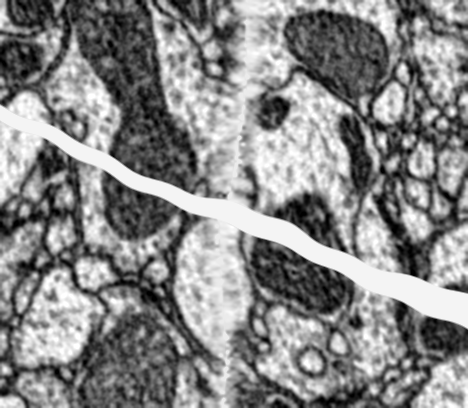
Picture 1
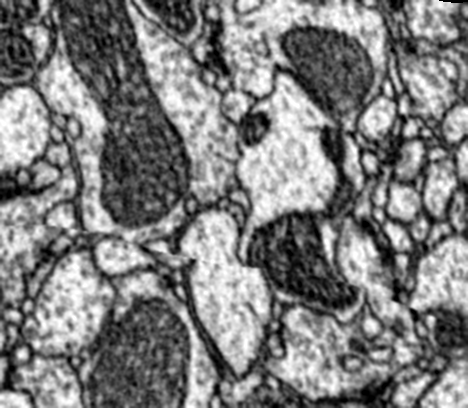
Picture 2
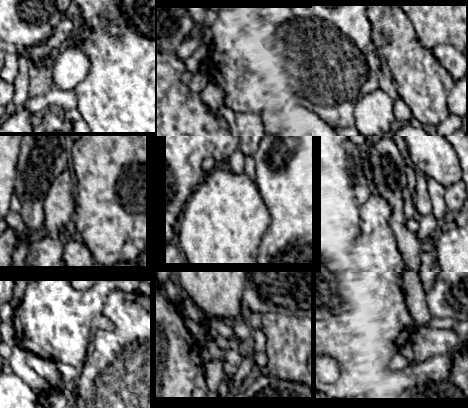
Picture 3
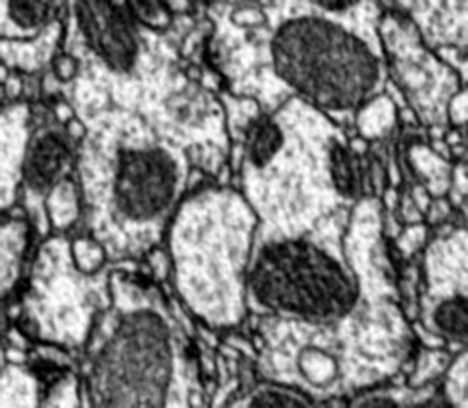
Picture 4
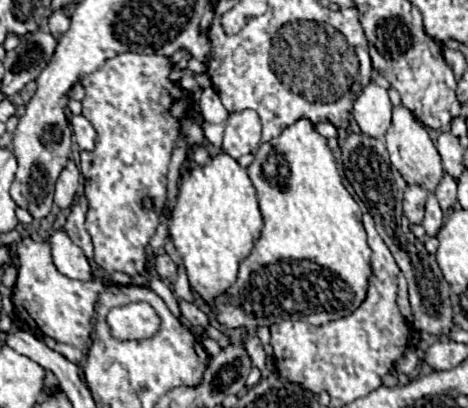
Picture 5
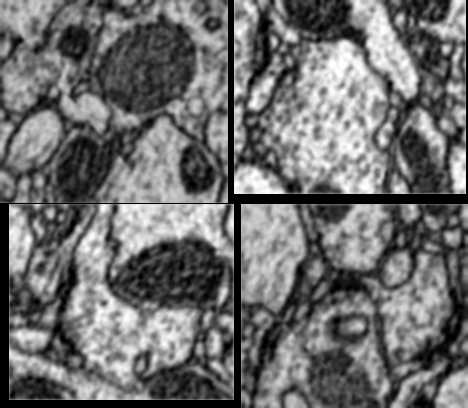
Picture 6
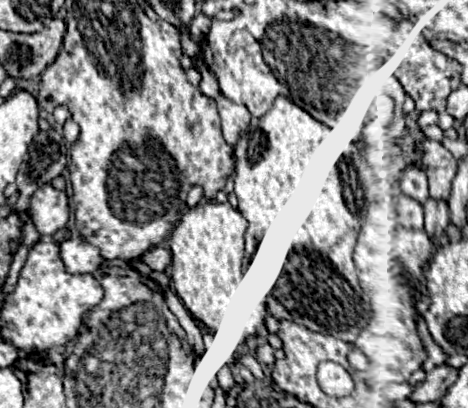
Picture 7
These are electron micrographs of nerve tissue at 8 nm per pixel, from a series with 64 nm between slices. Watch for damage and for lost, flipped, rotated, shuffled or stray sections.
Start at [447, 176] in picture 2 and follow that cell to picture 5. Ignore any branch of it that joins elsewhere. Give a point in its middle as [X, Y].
[412, 152]

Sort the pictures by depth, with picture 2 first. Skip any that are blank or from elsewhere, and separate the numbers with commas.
2, 1, 7, 4, 3, 6, 5

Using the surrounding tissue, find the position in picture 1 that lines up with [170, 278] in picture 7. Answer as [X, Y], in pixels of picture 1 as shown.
[169, 295]

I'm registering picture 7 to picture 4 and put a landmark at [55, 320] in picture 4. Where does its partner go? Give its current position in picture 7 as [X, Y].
[40, 321]

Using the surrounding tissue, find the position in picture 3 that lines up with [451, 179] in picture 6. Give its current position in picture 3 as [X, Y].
[9, 175]

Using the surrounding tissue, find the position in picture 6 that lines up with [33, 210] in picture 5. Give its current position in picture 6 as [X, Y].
[440, 222]

